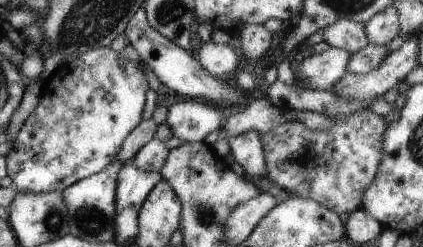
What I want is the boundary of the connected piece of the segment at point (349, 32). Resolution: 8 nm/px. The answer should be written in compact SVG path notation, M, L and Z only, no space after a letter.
M340 19L323 29L324 41L330 46L342 48L350 54L360 51L369 43L363 23Z

